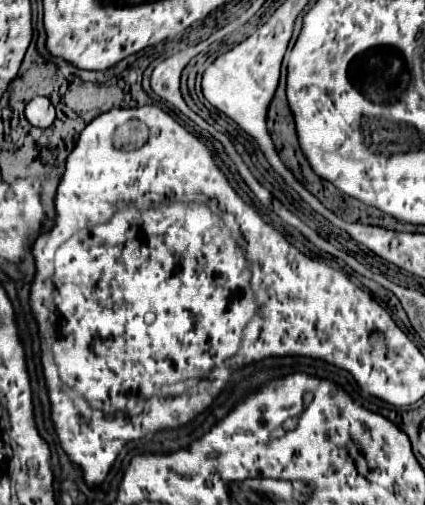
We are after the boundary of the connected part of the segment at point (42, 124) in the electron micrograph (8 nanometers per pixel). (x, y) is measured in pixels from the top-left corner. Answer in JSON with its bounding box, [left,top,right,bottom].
[26,96,54,128]

